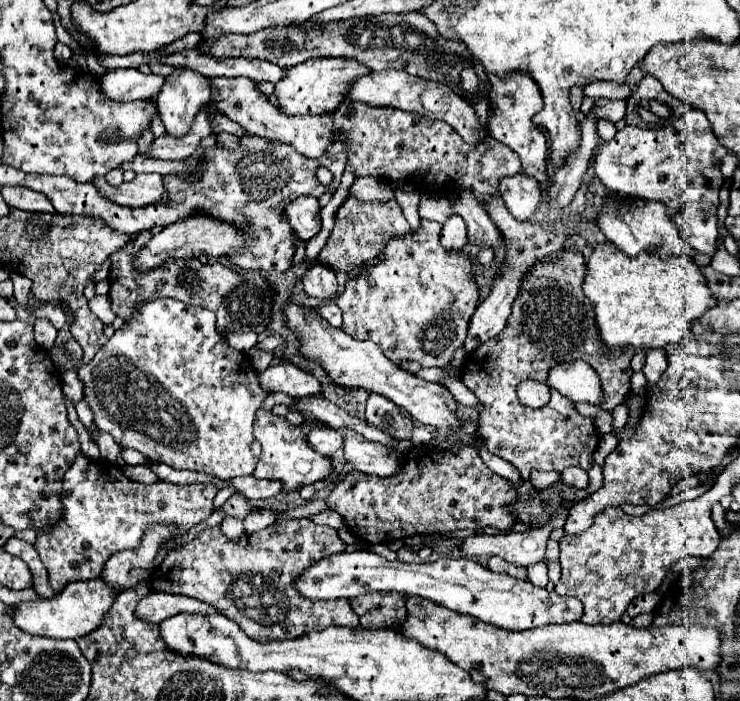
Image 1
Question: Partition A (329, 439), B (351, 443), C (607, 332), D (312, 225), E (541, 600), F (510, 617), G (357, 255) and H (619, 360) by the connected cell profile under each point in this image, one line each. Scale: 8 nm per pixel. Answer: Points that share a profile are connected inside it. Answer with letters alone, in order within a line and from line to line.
A
B
C
D
E F
G
H

